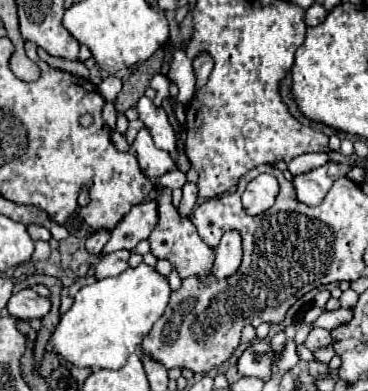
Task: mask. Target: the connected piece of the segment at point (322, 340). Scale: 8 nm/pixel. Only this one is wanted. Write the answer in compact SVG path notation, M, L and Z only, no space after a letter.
M314 327L314 329L308 333L304 345L306 345L310 351L316 351L316 349L320 349L320 347L330 345L330 331L320 329L320 327Z

